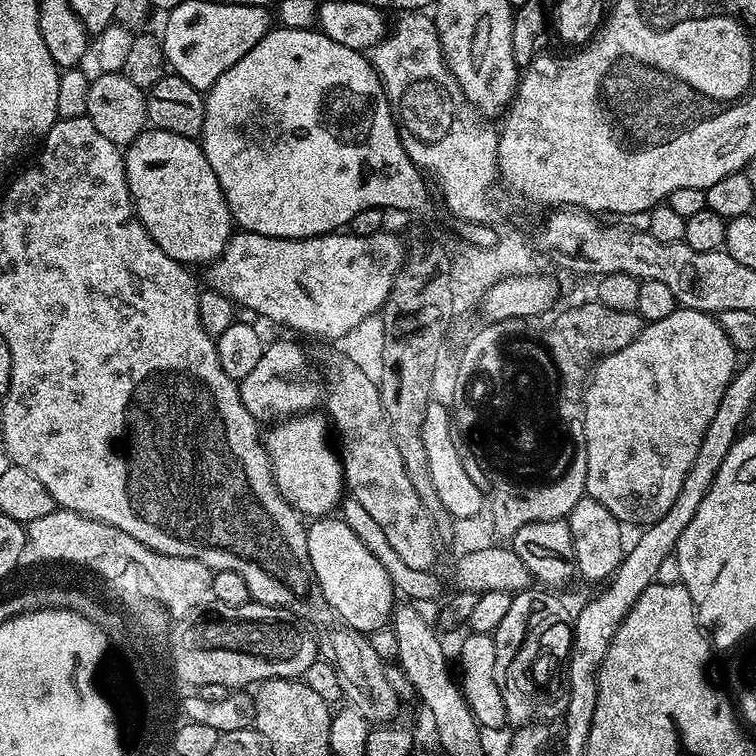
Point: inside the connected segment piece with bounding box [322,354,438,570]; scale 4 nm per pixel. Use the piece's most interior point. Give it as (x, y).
(374, 476)

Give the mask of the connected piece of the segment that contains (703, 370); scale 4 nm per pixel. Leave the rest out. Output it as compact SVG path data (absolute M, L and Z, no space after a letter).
M679 306L674 310L674 314L669 314L666 318L658 318L658 322L653 324L645 323L644 329L638 334L638 338L634 338L634 342L630 342L630 346L622 346L622 350L618 350L614 354L599 357L593 363L590 379L582 393L587 499L602 502L602 506L606 506L606 510L610 510L610 514L614 514L614 518L624 526L629 526L628 524L647 526L658 522L658 518L662 518L662 514L666 514L666 510L670 510L674 498L678 498L678 490L682 490L682 481L685 480L690 466L694 466L698 446L702 446L702 434L706 434L706 426L710 426L710 421L714 419L714 414L718 411L718 402L722 402L722 398L736 374L737 367L736 347L730 342L719 319L711 312L699 312L693 308Z

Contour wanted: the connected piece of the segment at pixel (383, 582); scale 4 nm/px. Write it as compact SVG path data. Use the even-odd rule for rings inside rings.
M316 518L307 529L310 566L326 602L330 602L337 614L359 632L373 634L383 624L387 625L394 615L394 589L382 562L366 550L362 538L350 530L343 518Z

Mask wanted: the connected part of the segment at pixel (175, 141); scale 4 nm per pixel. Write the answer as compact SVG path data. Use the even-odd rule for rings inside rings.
M149 127L133 144L127 145L124 169L128 189L132 194L132 205L136 207L136 216L150 238L154 238L154 242L158 242L158 246L162 246L170 258L185 266L207 266L223 254L229 238L234 234L234 221L222 194L222 186L214 170L210 170L210 162L206 162L204 149L193 137Z

